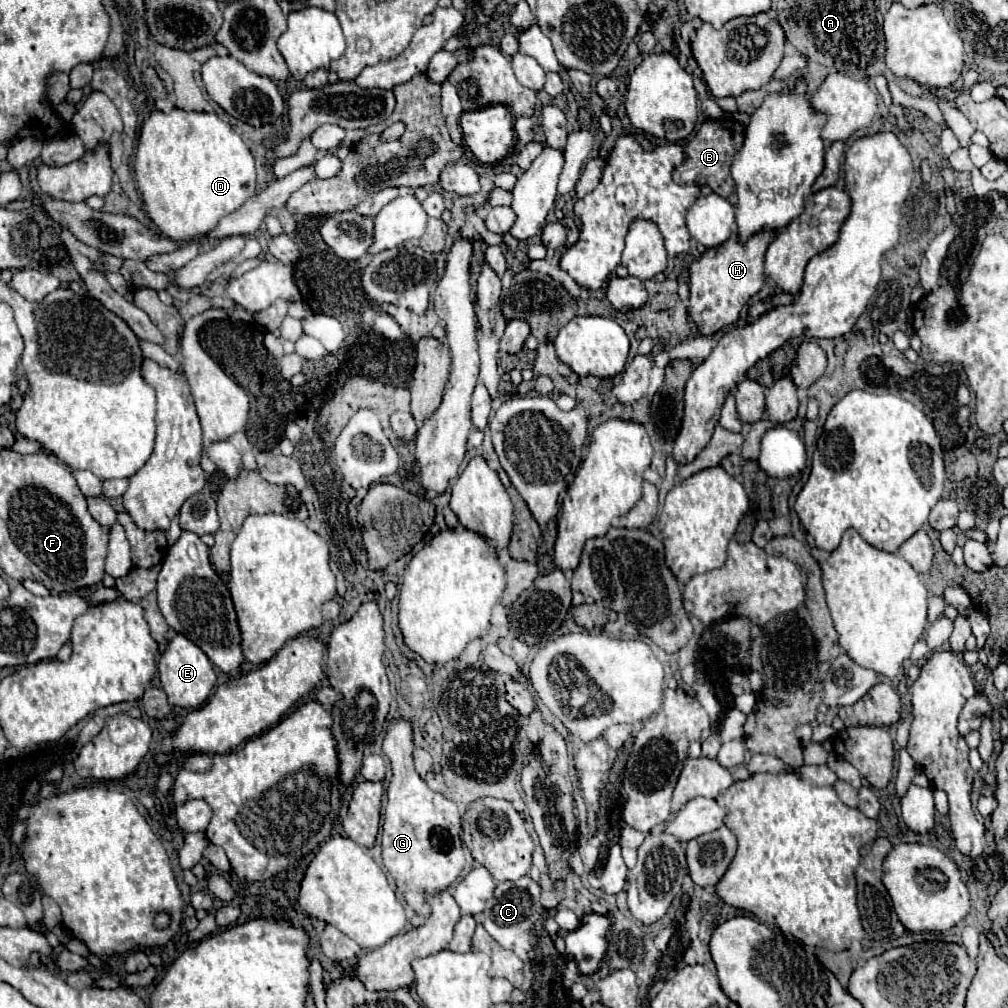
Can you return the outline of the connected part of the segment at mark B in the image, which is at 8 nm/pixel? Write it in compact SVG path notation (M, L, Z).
M736 118L706 120L696 132L696 136L688 144L682 146L686 160L680 166L676 166L676 170L672 172L672 180L676 184L698 184L698 186L706 184L716 194L728 198L734 192L734 178L730 176L730 162L736 150L740 150L744 142L744 134L746 134L746 128Z

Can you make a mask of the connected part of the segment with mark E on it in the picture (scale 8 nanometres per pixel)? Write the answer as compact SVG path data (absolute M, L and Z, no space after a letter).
M176 634L170 640L170 644L166 646L166 650L162 652L162 656L158 660L158 674L160 674L162 688L168 696L168 702L172 706L180 706L180 708L188 708L188 710L200 708L208 700L208 696L214 688L214 682L216 682L216 672L214 672L212 662L208 660L208 656L182 634Z

